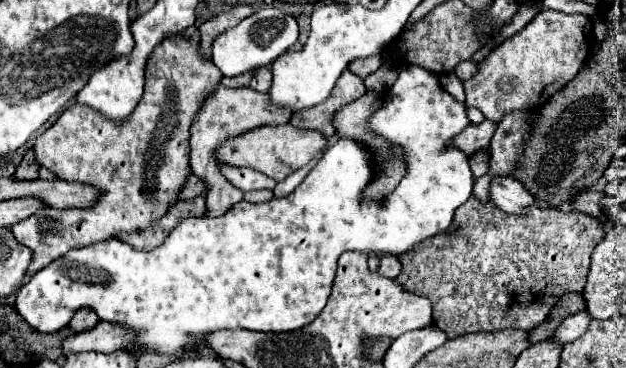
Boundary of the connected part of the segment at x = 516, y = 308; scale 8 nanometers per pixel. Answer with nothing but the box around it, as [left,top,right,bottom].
[397,197,605,339]

